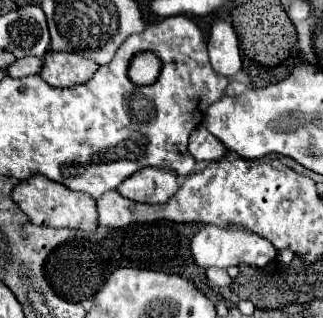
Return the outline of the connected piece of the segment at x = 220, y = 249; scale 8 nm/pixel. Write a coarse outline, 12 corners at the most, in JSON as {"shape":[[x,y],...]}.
{"shape":[[203,225],[191,241],[199,267],[265,267],[277,249],[237,225]]}

